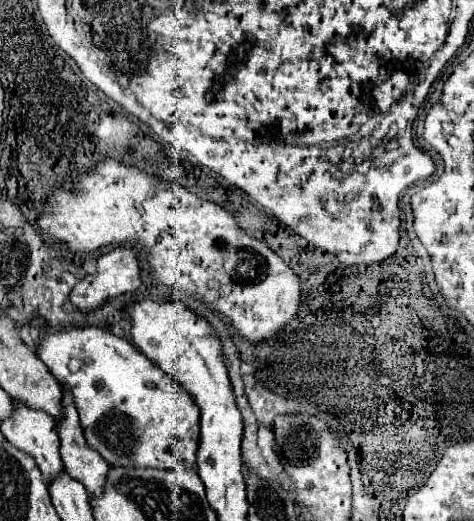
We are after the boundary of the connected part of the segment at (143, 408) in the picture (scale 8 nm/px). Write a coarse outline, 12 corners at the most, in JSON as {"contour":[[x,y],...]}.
{"contour":[[30,326],[114,468],[196,464],[200,410],[104,328]]}

